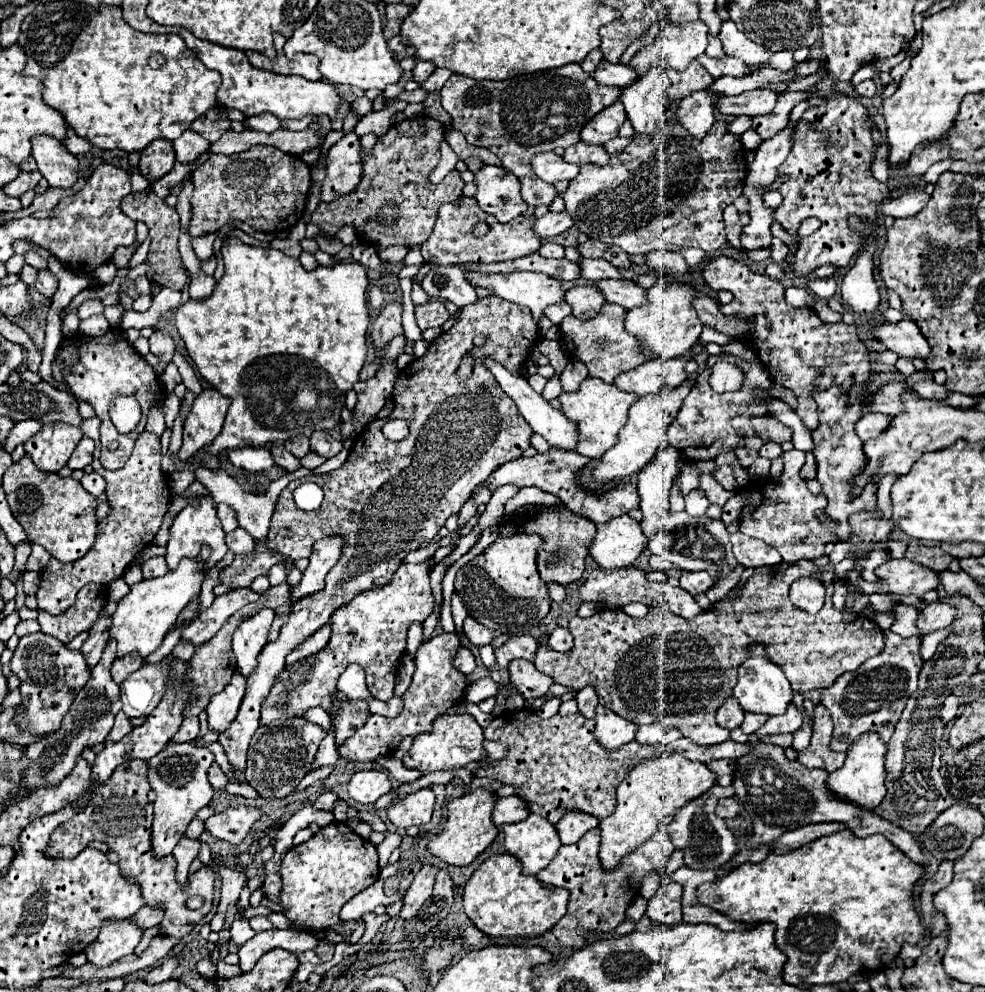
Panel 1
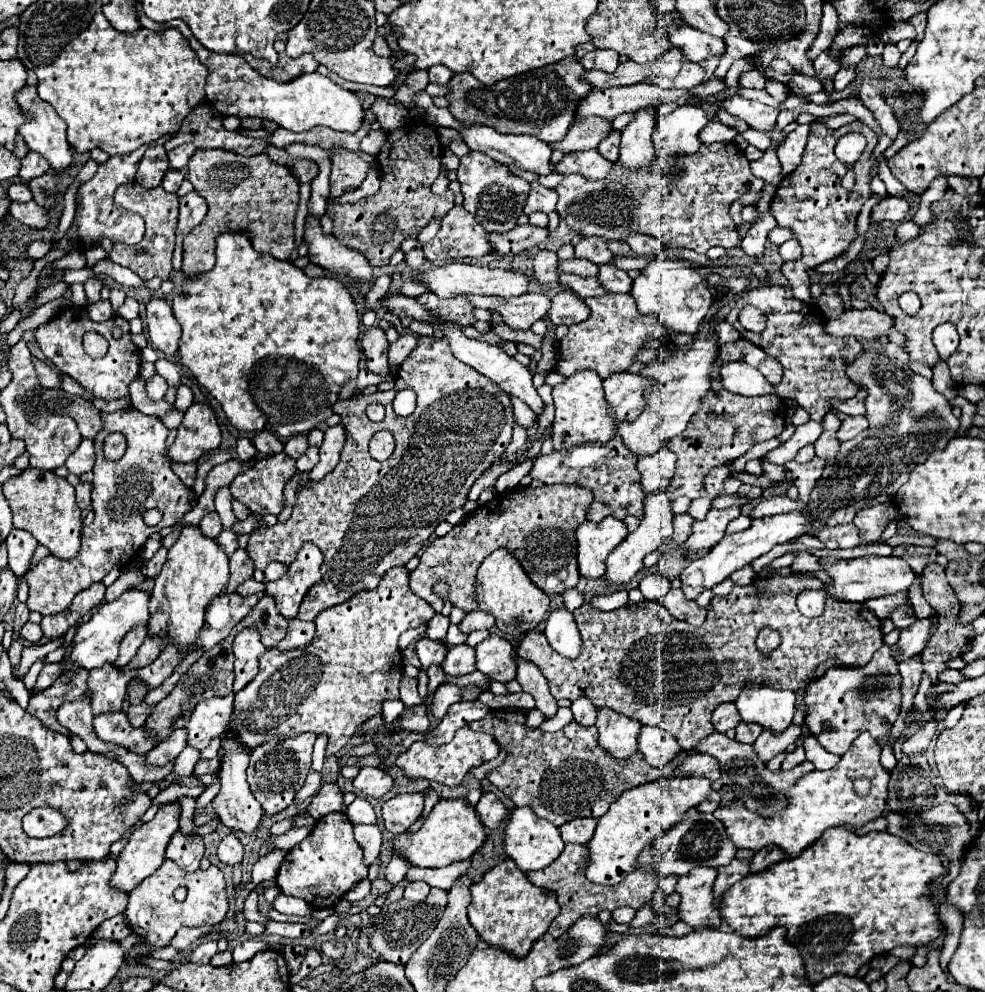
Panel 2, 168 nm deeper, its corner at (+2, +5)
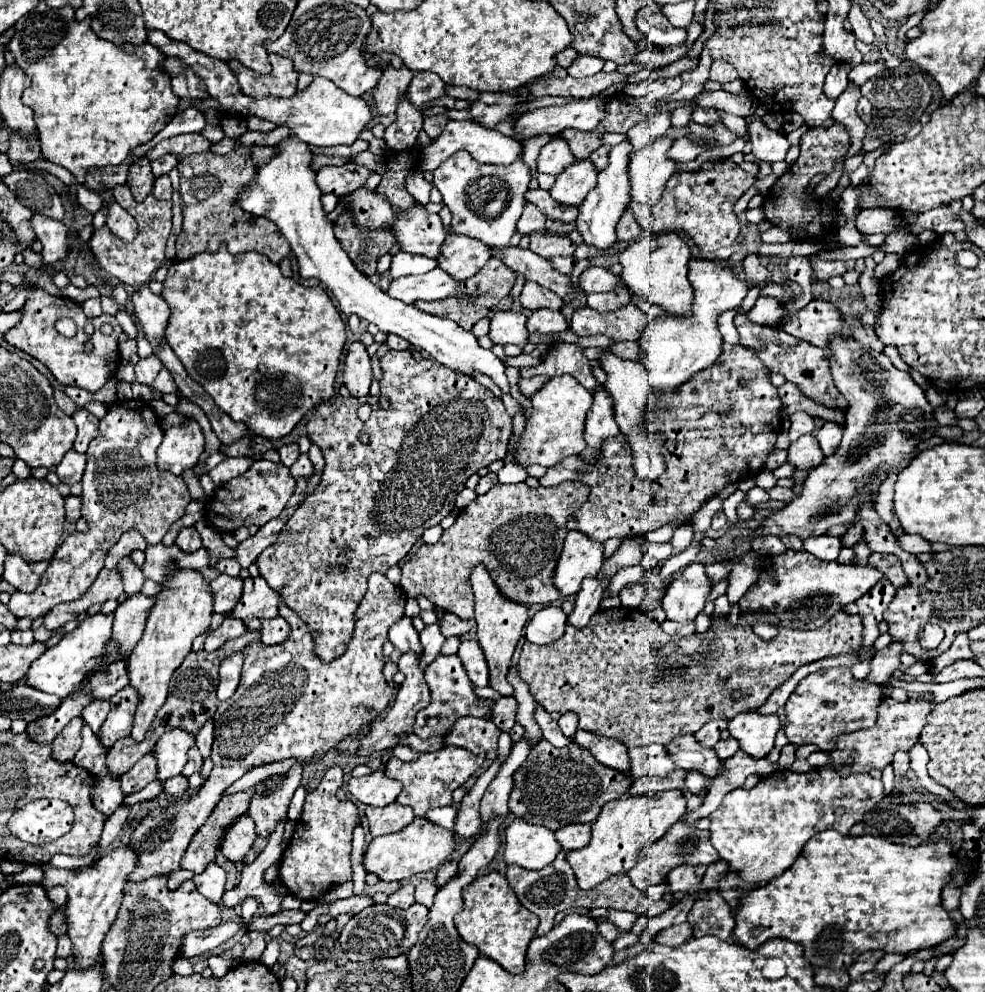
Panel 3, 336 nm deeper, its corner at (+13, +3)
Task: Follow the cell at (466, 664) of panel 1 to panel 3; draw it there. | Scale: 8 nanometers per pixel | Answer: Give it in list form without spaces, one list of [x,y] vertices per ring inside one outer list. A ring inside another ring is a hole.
[[[440,655],[426,667],[426,683],[432,693],[432,701],[426,709],[422,709],[414,723],[414,733],[420,739],[430,737],[444,737],[454,727],[454,721],[460,717],[492,717],[492,709],[480,705],[480,697],[474,693],[474,685],[470,685],[466,671],[462,669],[462,663],[458,661],[458,655]]]

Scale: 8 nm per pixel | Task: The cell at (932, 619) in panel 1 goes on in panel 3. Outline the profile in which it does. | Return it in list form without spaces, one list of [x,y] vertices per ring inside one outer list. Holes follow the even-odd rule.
[[[890,643],[886,649],[878,651],[870,661],[868,681],[874,681],[876,685],[886,683],[890,675],[900,667],[900,655],[902,655],[902,643]]]

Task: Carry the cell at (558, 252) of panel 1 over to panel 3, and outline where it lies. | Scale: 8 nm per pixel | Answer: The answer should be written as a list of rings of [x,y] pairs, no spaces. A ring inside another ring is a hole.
[[[534,281],[524,283],[520,303],[528,311],[538,311],[538,309],[554,309],[554,311],[558,311],[564,305],[564,301],[558,295],[550,293],[550,289],[544,289]]]

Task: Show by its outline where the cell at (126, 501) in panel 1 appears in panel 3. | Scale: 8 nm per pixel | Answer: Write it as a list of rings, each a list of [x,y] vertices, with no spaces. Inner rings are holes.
[[[130,399],[116,401],[108,407],[108,415],[100,419],[100,433],[86,451],[88,463],[82,477],[82,517],[88,521],[90,529],[88,533],[74,531],[66,537],[34,593],[12,593],[10,603],[6,605],[12,615],[18,619],[36,619],[46,615],[58,603],[78,599],[98,577],[108,549],[118,543],[120,535],[128,529],[140,531],[148,545],[162,541],[170,525],[184,515],[190,495],[182,477],[158,471],[156,449],[160,441],[160,421],[150,403]]]

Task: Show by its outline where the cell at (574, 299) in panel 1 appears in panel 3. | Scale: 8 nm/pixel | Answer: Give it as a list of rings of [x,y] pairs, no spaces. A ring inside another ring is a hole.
[[[538,309],[532,313],[532,319],[526,321],[528,333],[562,333],[568,329],[568,323],[562,315],[562,311],[550,311],[550,309]]]

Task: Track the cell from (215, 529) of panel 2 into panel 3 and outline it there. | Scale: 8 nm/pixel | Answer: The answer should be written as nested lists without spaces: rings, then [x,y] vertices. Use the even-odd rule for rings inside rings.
[[[184,527],[180,531],[180,535],[176,537],[176,545],[184,551],[184,553],[194,553],[202,547],[202,539],[198,535],[198,531],[194,527]]]

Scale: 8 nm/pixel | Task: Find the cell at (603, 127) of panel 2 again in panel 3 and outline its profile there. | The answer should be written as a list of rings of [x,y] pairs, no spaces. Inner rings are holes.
[[[552,139],[548,145],[542,147],[538,155],[538,173],[548,173],[548,175],[558,175],[562,169],[574,163],[574,155],[568,149],[568,143],[564,139]]]

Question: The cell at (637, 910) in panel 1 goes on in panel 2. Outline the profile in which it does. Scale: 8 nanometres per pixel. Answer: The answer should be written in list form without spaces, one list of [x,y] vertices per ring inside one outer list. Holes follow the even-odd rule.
[[[621,907],[621,909],[613,911],[611,915],[613,915],[615,923],[627,923],[629,925],[633,921],[633,917],[635,917],[635,909],[633,907]]]

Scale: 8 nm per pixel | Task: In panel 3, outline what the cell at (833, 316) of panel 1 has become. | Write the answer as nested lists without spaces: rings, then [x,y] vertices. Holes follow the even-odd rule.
[[[820,257],[810,259],[812,271],[820,281],[828,281],[832,275],[844,275],[846,273],[846,265],[842,261],[826,261]]]

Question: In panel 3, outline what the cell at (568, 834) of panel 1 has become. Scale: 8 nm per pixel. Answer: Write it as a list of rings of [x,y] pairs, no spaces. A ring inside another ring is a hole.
[[[590,823],[566,825],[566,827],[562,827],[562,829],[556,831],[556,839],[562,845],[562,849],[566,849],[566,851],[582,849],[590,841],[590,827],[592,827]]]

